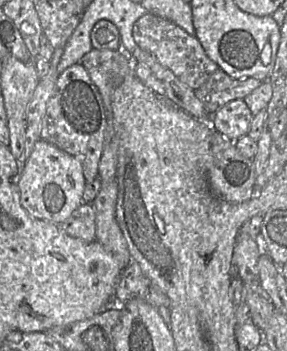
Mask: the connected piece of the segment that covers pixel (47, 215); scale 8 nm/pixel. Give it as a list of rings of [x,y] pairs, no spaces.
[[[44,140],[36,142],[17,181],[20,203],[26,212],[33,218],[55,224],[64,223],[82,205],[86,184],[81,162]]]

